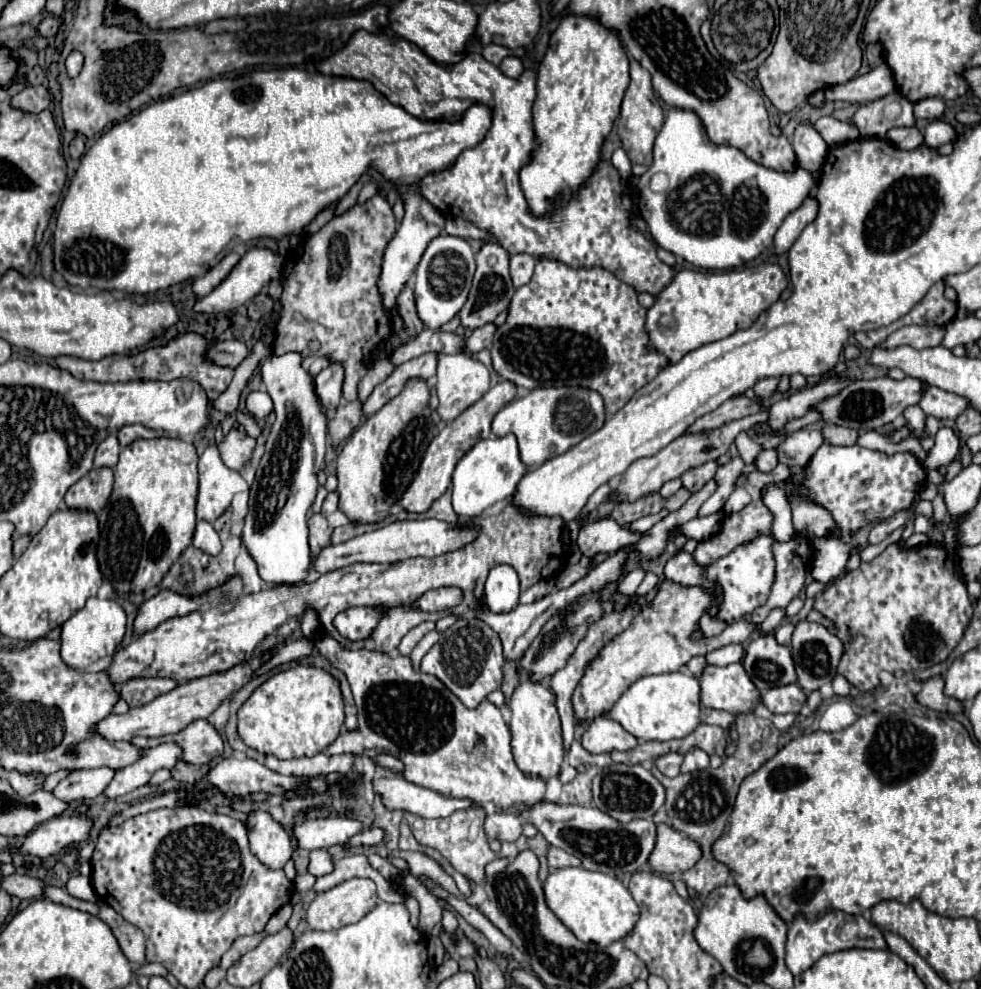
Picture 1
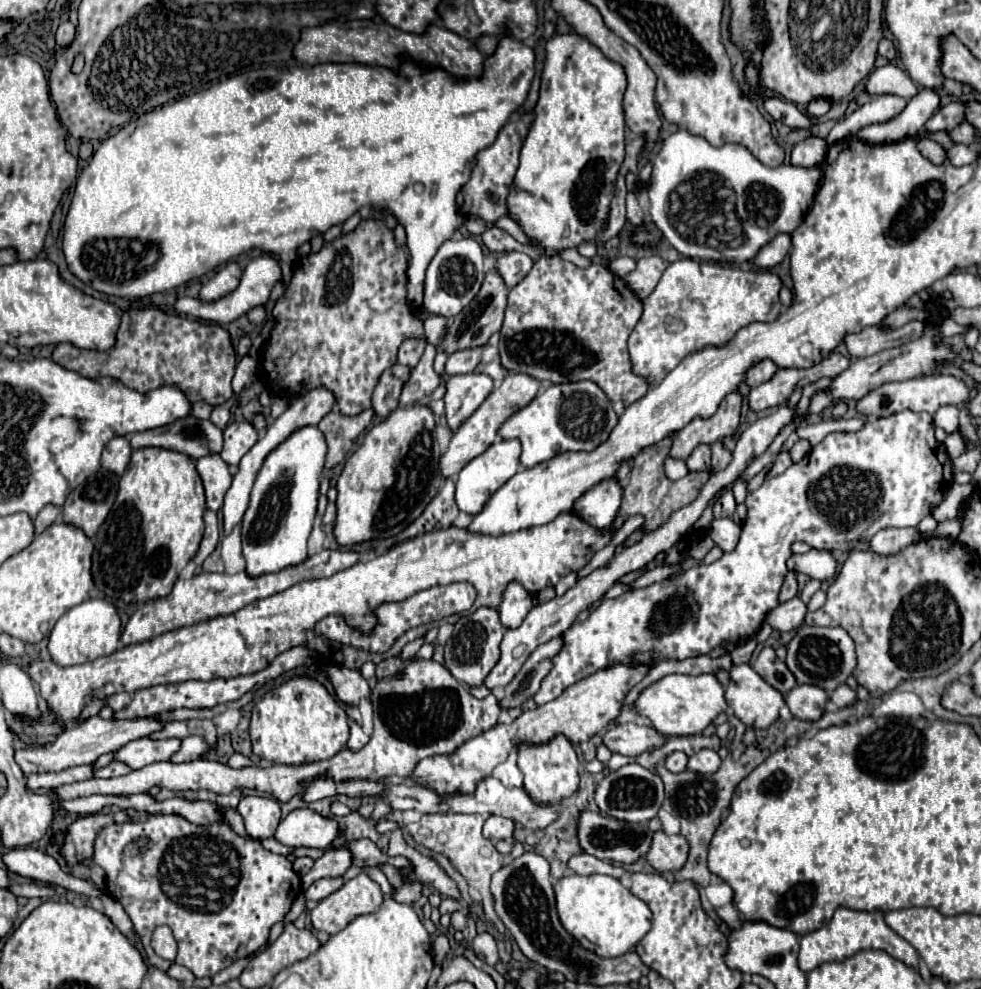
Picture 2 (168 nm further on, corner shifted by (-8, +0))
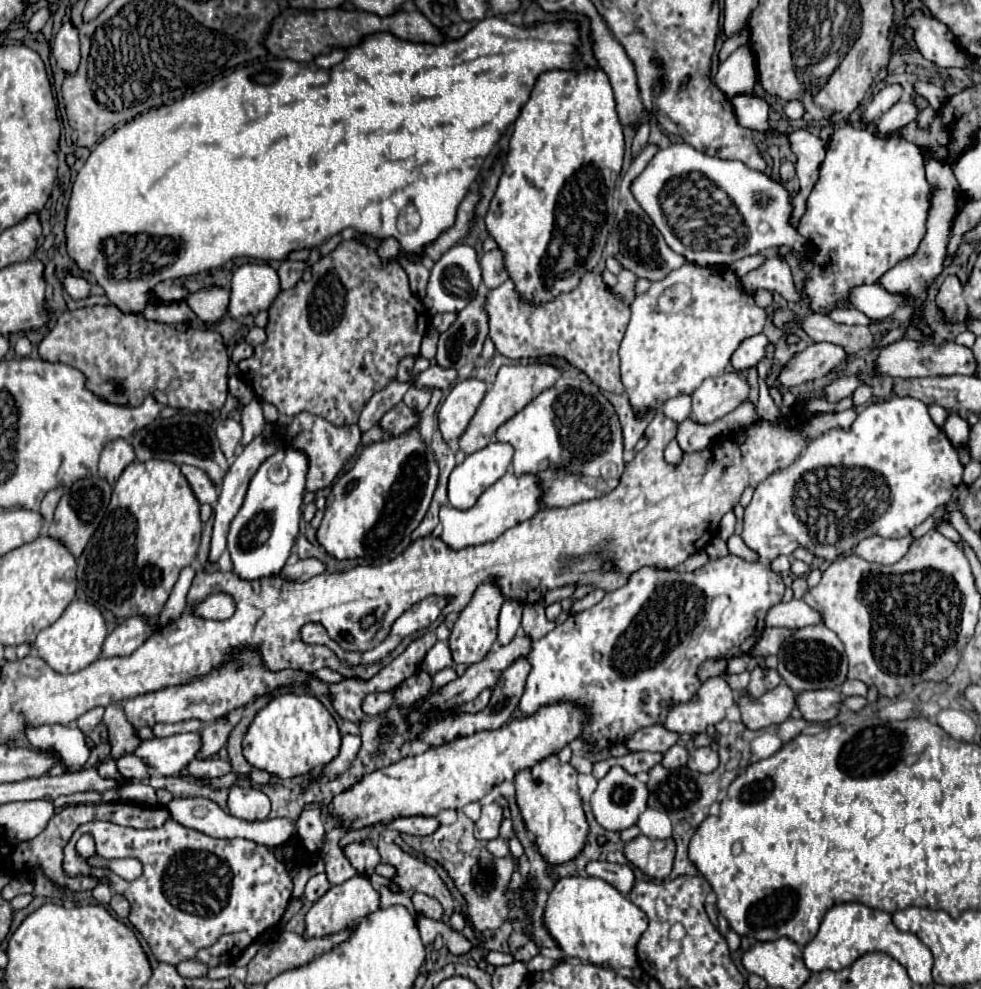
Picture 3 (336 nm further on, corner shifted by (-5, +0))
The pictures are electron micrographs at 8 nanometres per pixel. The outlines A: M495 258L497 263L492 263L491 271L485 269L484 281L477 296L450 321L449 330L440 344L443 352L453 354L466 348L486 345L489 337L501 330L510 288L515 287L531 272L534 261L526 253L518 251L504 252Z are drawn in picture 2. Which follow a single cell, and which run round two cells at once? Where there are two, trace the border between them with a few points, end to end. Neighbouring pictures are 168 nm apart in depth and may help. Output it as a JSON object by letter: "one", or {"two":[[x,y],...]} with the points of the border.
{"A":{"two":[[492,266],[503,279],[504,284],[509,288]]}}

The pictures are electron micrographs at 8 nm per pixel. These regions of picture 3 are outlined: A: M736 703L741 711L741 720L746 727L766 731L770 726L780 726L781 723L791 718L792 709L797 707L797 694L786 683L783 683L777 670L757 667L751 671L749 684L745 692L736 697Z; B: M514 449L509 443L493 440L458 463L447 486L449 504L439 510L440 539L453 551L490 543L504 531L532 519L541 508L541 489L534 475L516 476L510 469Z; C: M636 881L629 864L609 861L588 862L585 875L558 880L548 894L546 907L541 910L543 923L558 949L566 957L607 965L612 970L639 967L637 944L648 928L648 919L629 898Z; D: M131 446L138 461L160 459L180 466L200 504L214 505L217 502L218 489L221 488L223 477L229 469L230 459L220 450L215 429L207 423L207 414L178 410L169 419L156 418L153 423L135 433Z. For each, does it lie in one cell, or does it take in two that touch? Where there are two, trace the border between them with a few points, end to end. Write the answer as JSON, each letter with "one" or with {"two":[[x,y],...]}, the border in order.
{"A":{"two":[[782,682],[756,698],[743,693]]},"B":{"two":[[509,468],[472,506],[466,509],[459,509],[448,504]]},"C":{"two":[[585,875],[602,878],[628,896]]},"D":{"two":[[180,467],[184,463],[197,466],[218,488]]}}

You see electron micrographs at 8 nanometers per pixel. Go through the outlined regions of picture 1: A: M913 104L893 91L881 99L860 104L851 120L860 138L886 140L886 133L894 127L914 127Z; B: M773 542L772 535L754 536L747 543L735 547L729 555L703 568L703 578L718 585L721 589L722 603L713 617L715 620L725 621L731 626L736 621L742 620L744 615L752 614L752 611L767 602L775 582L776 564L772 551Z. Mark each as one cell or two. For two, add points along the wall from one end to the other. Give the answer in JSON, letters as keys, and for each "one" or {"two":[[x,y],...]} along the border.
{"A":"one","B":"one"}

